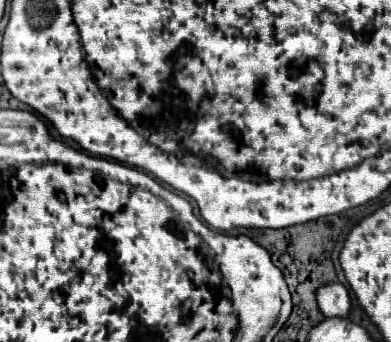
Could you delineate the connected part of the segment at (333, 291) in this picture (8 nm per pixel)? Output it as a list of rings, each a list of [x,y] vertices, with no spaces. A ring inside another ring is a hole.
[[[331,283],[325,285],[317,291],[317,303],[323,311],[325,317],[349,317],[351,313],[351,297],[347,293],[347,289],[339,283]]]

